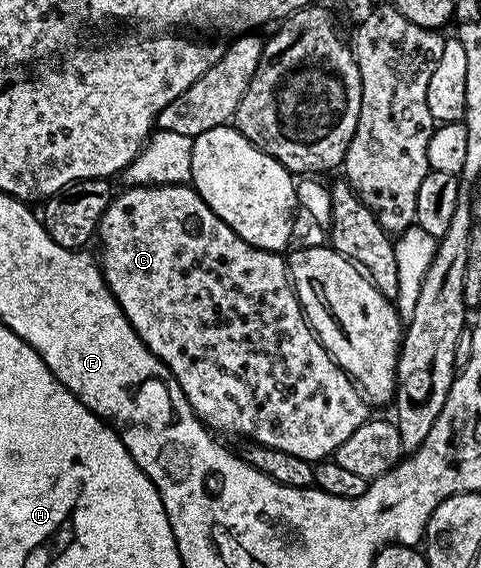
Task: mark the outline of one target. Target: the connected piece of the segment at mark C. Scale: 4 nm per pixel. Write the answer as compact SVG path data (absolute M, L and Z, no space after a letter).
M136 183L122 190L124 193L116 192L111 198L109 207L105 211L105 215L101 215L99 220L99 228L97 230L97 245L103 248L103 257L101 256L101 268L103 270L103 278L109 287L109 291L117 299L117 303L121 307L121 311L125 311L125 315L129 319L129 323L133 327L133 331L145 343L145 347L149 347L149 351L153 351L153 355L157 355L157 359L165 367L171 369L171 374L177 379L177 383L181 387L181 391L185 395L185 399L193 407L195 416L207 426L208 429L216 434L236 433L239 437L251 437L250 439L256 445L263 445L266 449L276 449L277 451L289 451L289 455L301 455L301 459L318 463L324 459L330 458L337 451L337 447L341 447L341 443L345 443L345 439L349 439L349 435L353 435L353 431L357 431L357 427L361 427L369 420L368 402L365 400L360 388L351 380L351 377L340 367L336 361L329 355L329 351L321 344L315 332L307 324L307 318L303 315L303 309L299 305L299 298L296 297L294 288L291 284L291 274L287 268L287 262L282 252L271 252L269 250L261 250L251 246L249 243L241 239L228 223L225 223L206 205L205 199L201 197L195 188L190 184L182 185L148 185L146 183Z

